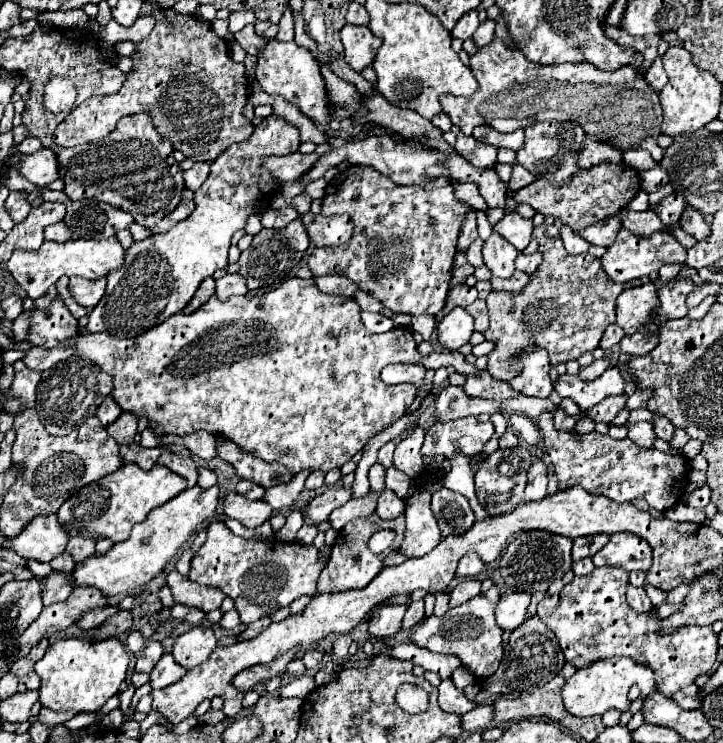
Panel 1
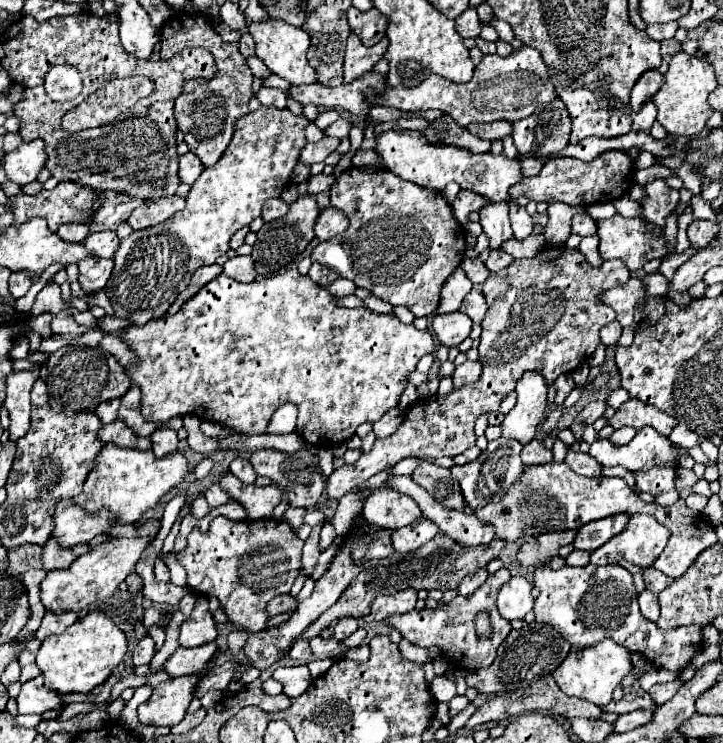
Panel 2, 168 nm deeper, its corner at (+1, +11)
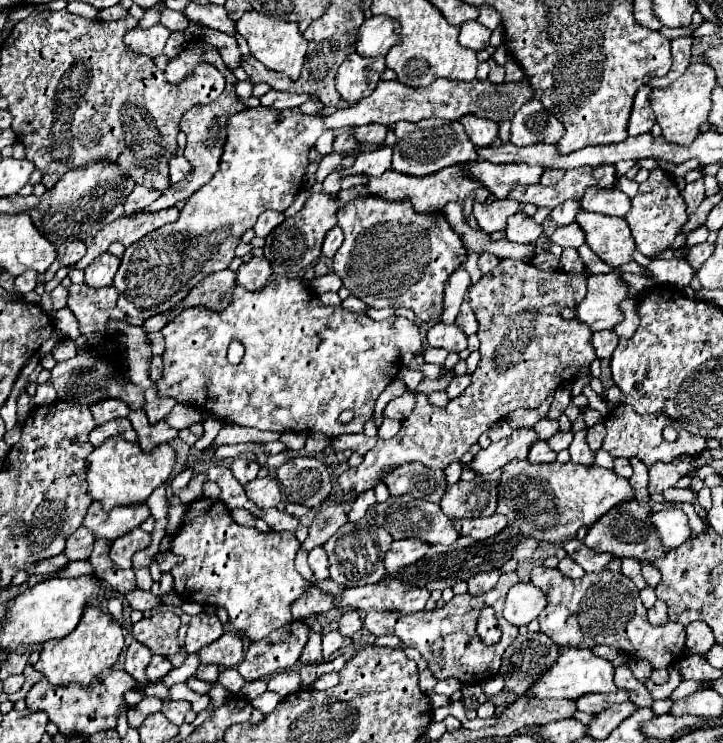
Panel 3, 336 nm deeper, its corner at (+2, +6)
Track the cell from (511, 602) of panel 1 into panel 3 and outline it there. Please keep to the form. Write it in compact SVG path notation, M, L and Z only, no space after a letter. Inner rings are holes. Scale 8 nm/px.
M515 584L505 600L503 618L513 626L523 626L535 620L547 606L545 594L533 584Z

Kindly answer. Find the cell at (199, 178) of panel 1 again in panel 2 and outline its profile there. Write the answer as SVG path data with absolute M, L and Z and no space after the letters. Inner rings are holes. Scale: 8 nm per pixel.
M188 151L188 153L184 153L184 155L180 157L178 177L180 177L180 181L182 181L182 183L192 185L192 183L200 177L200 173L202 173L202 171L204 171L204 167L202 167L200 159L198 159L192 151Z

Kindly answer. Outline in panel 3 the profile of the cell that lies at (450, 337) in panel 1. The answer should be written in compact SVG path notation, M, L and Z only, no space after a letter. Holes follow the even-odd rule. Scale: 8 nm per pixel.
M437 322L435 326L429 328L427 342L429 342L429 346L445 348L447 352L461 352L467 348L467 334L463 330L459 330L459 326L455 326L455 324Z

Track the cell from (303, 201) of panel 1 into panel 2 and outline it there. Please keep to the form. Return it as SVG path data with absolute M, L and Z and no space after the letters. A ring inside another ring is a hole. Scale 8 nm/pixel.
M314 175L308 183L308 195L318 195L322 191L330 191L330 185L334 183L334 177L332 175Z

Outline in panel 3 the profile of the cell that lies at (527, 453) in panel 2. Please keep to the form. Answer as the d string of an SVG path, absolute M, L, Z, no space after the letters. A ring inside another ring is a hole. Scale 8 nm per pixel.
M545 440L535 442L535 446L529 450L529 462L533 464L549 464L557 458L557 454L547 446Z

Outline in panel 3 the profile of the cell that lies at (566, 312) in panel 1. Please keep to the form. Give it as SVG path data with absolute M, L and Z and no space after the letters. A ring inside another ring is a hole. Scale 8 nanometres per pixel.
M503 260L497 270L491 270L485 274L477 284L469 290L469 304L477 316L479 330L477 336L481 340L481 360L477 370L473 372L471 384L465 388L465 392L453 400L449 400L447 406L435 406L427 400L427 396L417 394L415 410L409 418L403 420L401 430L391 440L377 440L377 444L363 456L363 462L355 468L349 468L337 478L337 484L343 494L361 494L365 490L375 488L383 476L387 476L391 470L405 462L421 462L427 468L445 468L451 462L459 462L465 452L471 450L471 446L479 440L487 428L503 420L509 412L517 408L537 408L547 400L555 388L559 388L563 382L573 382L581 368L589 366L595 360L595 350L591 344L593 330L579 322L577 318L565 320L561 316L563 308L577 310L581 298L587 294L587 276L585 274L573 274L573 272L545 272L539 270L533 264L523 264L515 260Z

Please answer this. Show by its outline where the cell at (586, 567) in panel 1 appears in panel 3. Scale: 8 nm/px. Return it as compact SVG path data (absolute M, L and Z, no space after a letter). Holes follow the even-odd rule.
M563 558L557 568L559 568L565 576L569 576L569 578L581 578L581 576L585 574L583 568L581 568L575 560L569 560L569 558Z

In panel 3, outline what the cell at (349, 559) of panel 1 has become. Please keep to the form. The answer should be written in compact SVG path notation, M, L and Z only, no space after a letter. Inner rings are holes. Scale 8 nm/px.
M293 620L289 624L289 632L273 630L267 638L253 642L247 652L243 662L239 664L239 674L251 682L265 678L277 670L291 668L307 644L311 634L311 628L305 620Z

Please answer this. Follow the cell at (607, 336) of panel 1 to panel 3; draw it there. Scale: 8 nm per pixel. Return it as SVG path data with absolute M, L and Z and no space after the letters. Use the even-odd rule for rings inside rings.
M599 330L593 334L593 348L597 358L611 358L615 346L619 342L619 336L613 330Z

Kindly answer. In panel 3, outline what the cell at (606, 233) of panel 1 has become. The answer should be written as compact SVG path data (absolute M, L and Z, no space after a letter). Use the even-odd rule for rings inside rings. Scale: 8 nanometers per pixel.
M577 222L561 226L553 232L551 240L555 244L559 244L561 248L579 248L581 244L585 244L585 234L581 230L581 226L577 226Z

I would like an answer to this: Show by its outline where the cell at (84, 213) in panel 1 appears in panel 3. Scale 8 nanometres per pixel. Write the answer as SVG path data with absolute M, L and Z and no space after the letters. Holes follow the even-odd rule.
M135 186L133 192L127 196L127 200L123 204L125 206L125 214L131 216L131 214L135 214L139 210L145 210L157 196L161 196L161 194L157 194L157 190L145 190L141 186Z

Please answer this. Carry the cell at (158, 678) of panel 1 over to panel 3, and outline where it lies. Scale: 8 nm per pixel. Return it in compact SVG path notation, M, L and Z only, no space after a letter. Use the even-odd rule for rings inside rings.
M225 632L217 642L211 642L209 646L201 648L199 652L199 664L217 664L223 668L235 666L243 656L243 642L241 636L235 632Z

